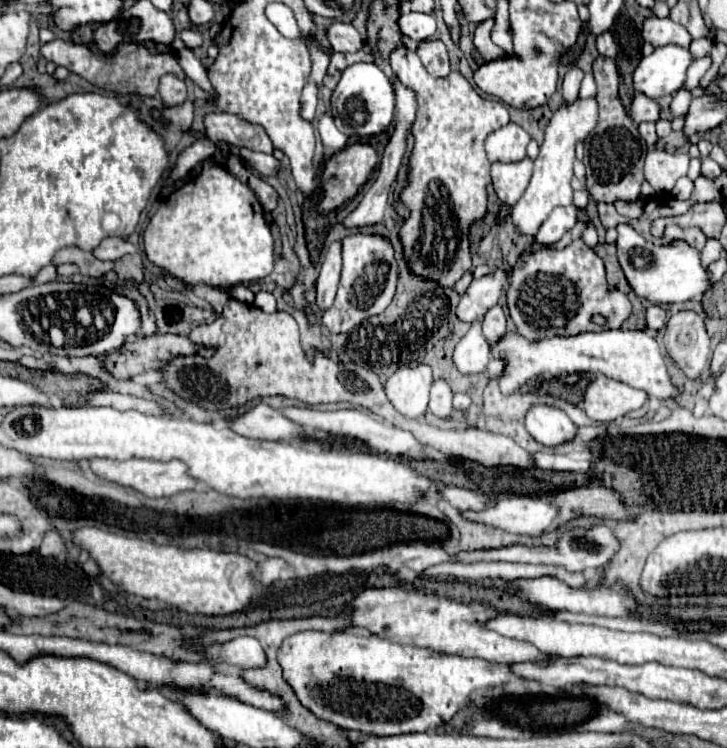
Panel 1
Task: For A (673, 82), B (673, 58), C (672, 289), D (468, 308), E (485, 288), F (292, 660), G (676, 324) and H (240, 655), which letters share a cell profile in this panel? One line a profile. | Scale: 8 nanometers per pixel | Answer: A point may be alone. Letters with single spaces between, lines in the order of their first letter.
A B
C
D E
F
G
H

